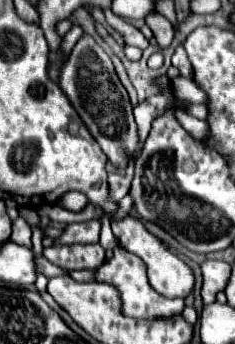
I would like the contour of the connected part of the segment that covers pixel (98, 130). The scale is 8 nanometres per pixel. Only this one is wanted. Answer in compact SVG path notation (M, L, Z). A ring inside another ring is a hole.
M84 34L78 44L72 48L70 58L66 60L62 74L60 74L60 88L80 114L82 122L94 136L94 140L100 144L102 152L108 156L110 164L114 168L126 168L128 160L138 156L138 126L132 116L132 104L128 98L128 92L120 84L114 66L108 58L108 54L90 38Z

